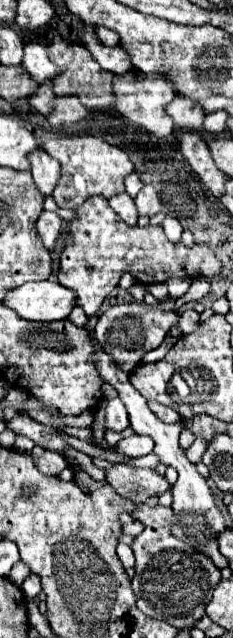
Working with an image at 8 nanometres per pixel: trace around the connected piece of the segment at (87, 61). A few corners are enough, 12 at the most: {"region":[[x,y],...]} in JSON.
{"region":[[57,37],[47,47],[55,95],[87,109],[113,105],[113,75],[91,53]]}

